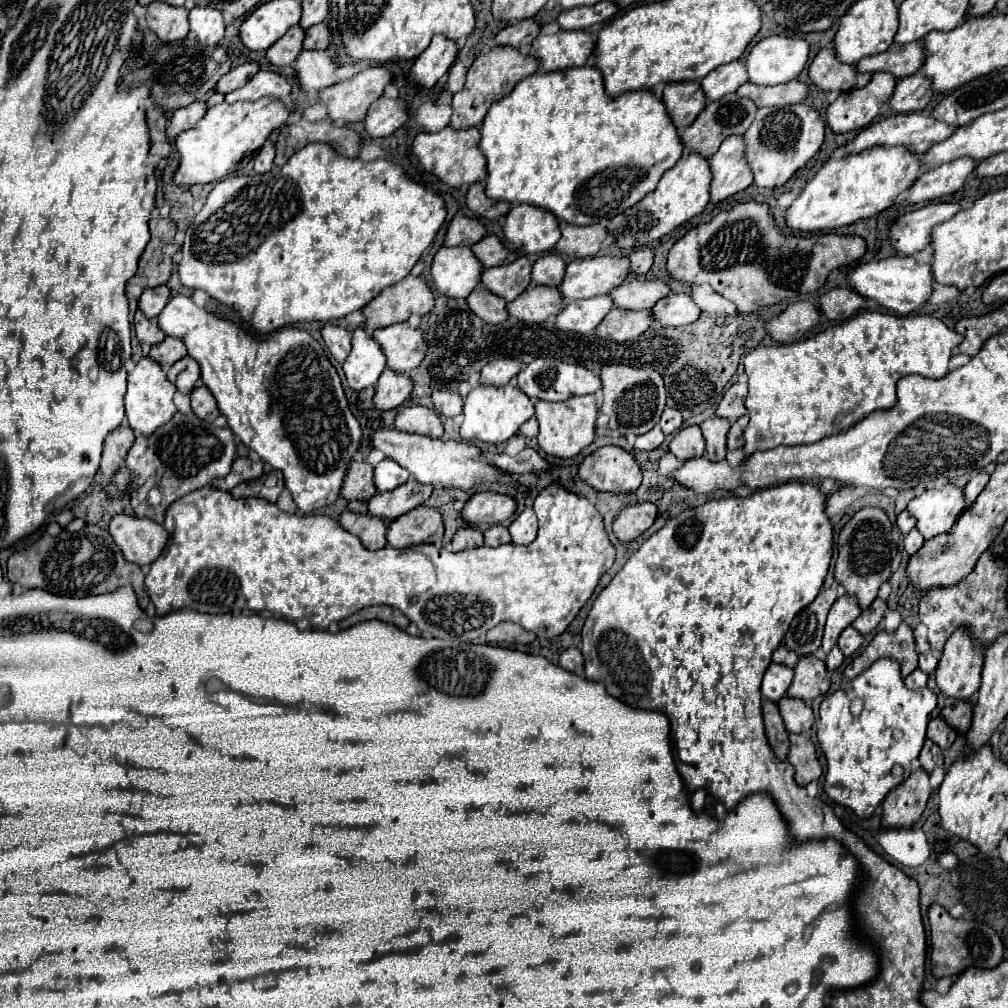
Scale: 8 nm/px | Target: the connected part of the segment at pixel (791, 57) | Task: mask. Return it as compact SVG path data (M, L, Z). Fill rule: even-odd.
M771 35L761 39L747 57L749 81L755 85L779 85L795 79L809 59L805 39Z

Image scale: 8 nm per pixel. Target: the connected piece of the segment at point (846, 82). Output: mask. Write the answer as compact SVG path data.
M821 49L809 67L811 81L823 91L851 91L855 87L867 85L871 75L857 73L855 65L845 65L833 53L835 49Z

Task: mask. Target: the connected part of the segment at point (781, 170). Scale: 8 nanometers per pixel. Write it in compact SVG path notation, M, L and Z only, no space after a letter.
M797 103L785 107L761 107L757 117L751 123L751 129L745 133L747 143L747 161L753 169L755 183L759 187L781 187L789 177L801 169L823 145L825 123L811 107Z

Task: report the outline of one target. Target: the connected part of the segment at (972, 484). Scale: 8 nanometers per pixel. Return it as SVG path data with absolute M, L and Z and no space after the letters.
M979 473L979 475L975 475L975 477L967 483L967 487L965 487L965 503L967 503L967 507L973 505L975 497L985 489L987 481L989 481L989 475L987 475L987 473Z

